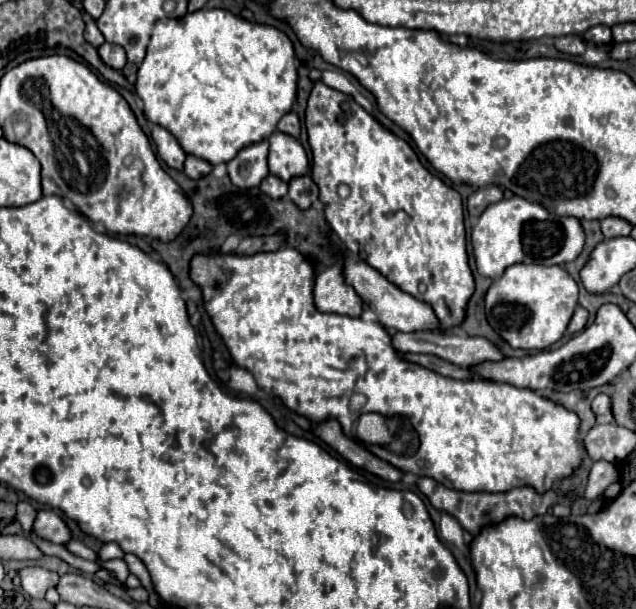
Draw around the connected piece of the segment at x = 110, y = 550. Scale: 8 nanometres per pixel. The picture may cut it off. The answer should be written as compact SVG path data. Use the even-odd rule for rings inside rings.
M109 542L101 545L99 550L99 557L103 561L108 561L116 558L123 559L124 552L121 550L117 543Z

